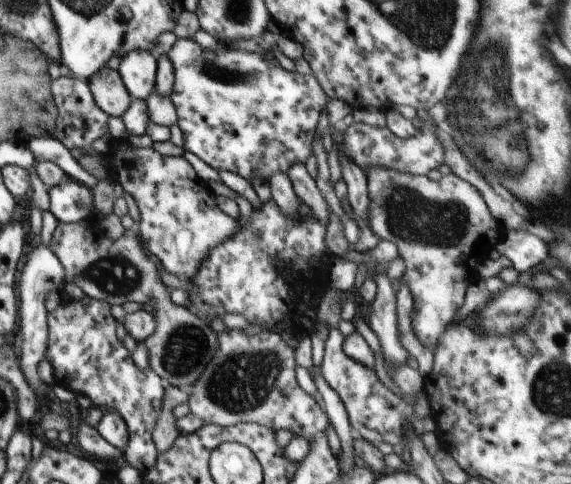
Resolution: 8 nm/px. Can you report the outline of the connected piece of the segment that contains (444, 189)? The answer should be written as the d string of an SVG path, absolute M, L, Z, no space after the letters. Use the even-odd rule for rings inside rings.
M374 168L367 177L367 190L371 199L367 210L372 231L382 240L390 240L397 245L399 256L405 261L406 270L402 279L411 289L414 313L411 326L424 347L431 351L437 346L438 338L450 324L458 309L464 305L466 289L473 283L474 262L480 258L476 253L486 253L502 239L502 223L498 223L486 207L484 197L468 181L453 172L442 175L440 180L430 180L421 176L403 174L386 168Z

